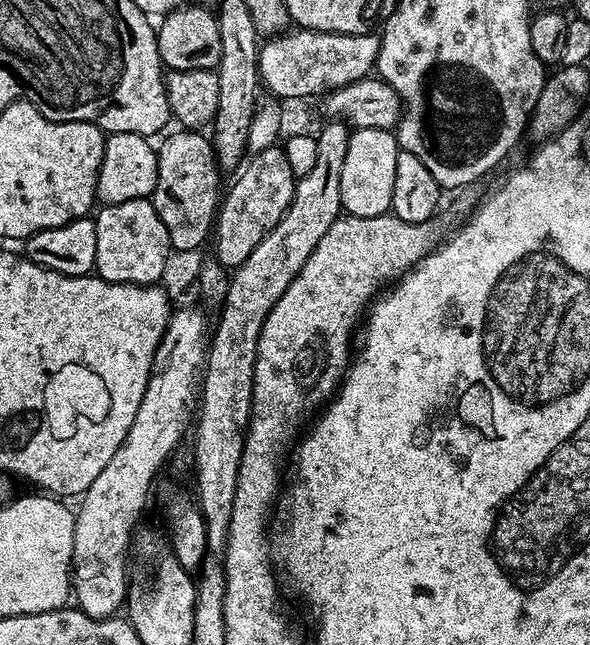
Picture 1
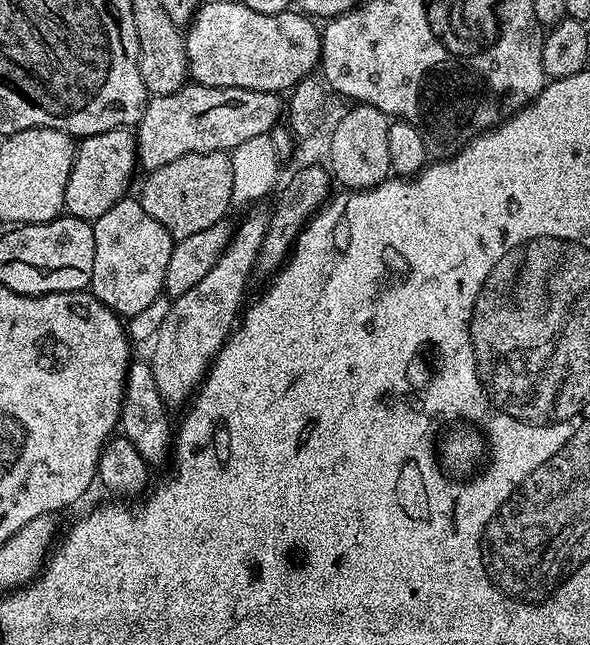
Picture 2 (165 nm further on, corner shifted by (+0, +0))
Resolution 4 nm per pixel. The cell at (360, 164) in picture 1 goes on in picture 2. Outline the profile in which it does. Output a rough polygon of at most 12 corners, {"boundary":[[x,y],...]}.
{"boundary":[[353,103],[328,144],[335,183],[389,179],[390,117]]}

